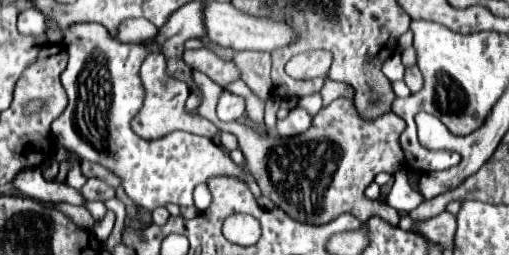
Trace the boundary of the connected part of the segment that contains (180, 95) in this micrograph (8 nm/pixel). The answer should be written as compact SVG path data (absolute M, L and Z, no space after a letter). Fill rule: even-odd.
M151 54L149 58L143 60L141 80L143 80L143 86L147 90L147 104L143 104L141 114L137 114L133 120L133 130L141 138L159 140L159 138L163 138L175 130L213 138L213 134L217 132L217 126L213 122L209 122L207 118L203 118L199 114L191 114L185 110L185 102L189 98L189 86L183 80L177 80L177 78L167 74L167 60L163 54Z

